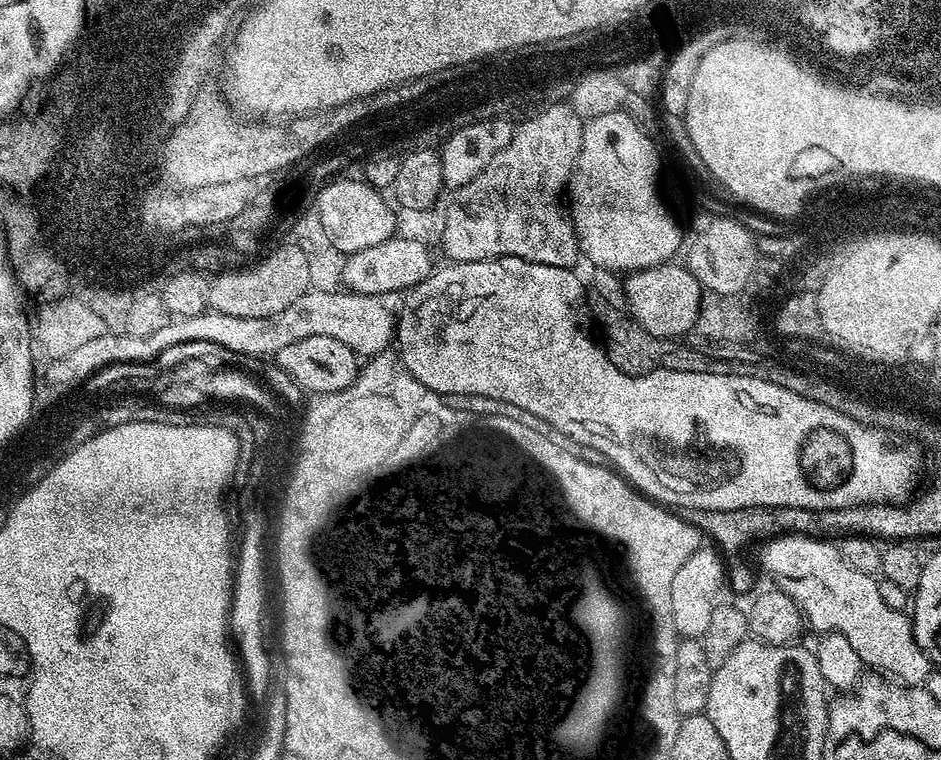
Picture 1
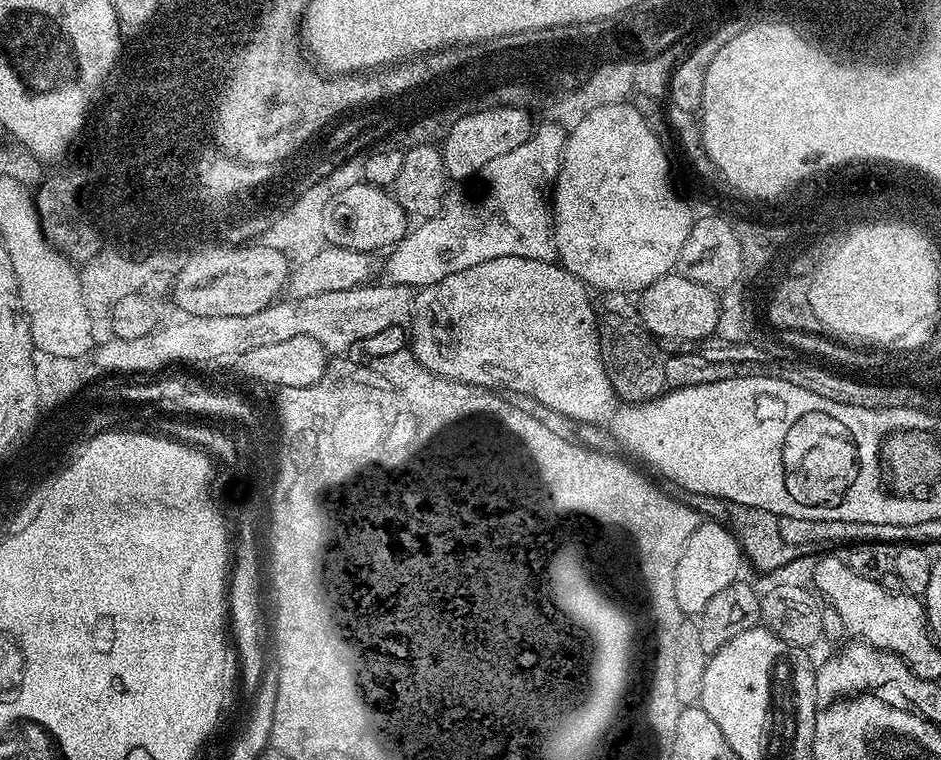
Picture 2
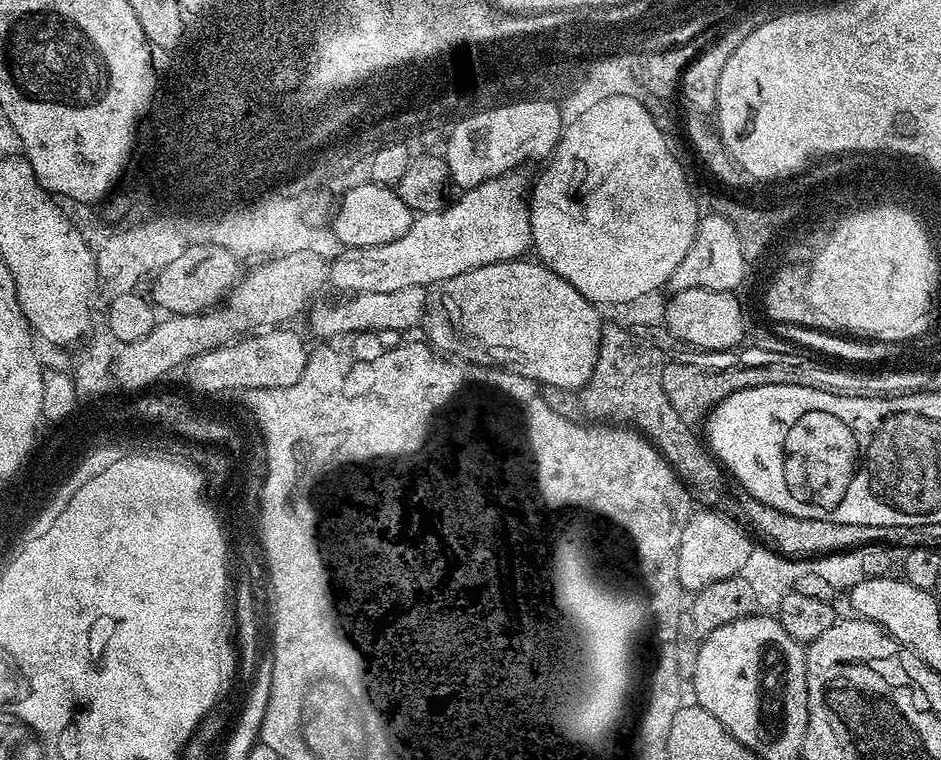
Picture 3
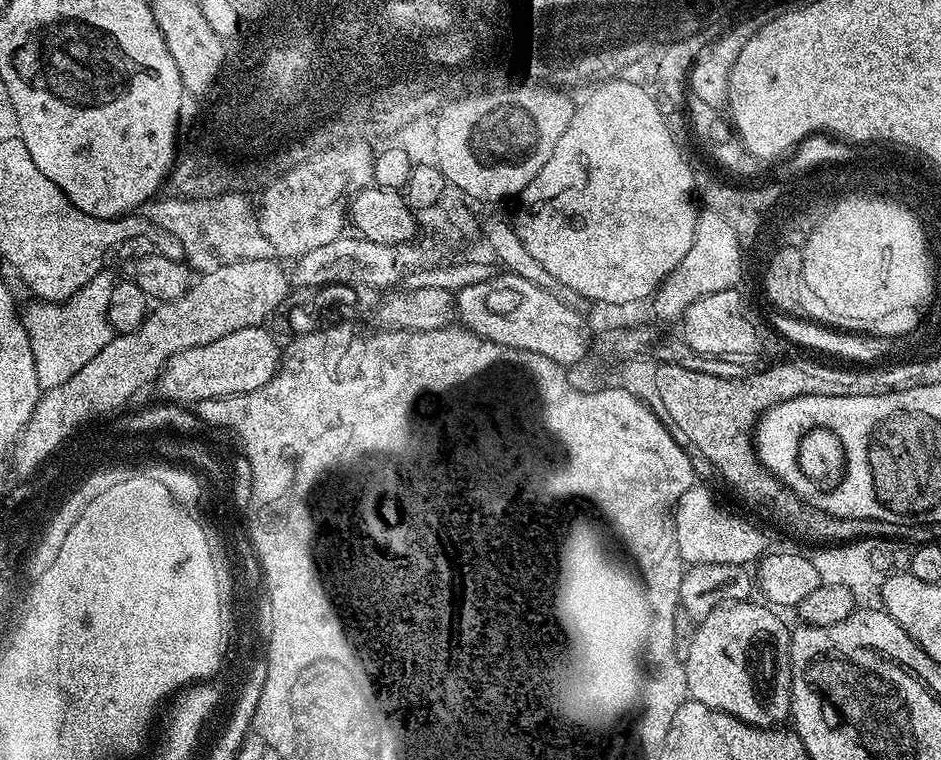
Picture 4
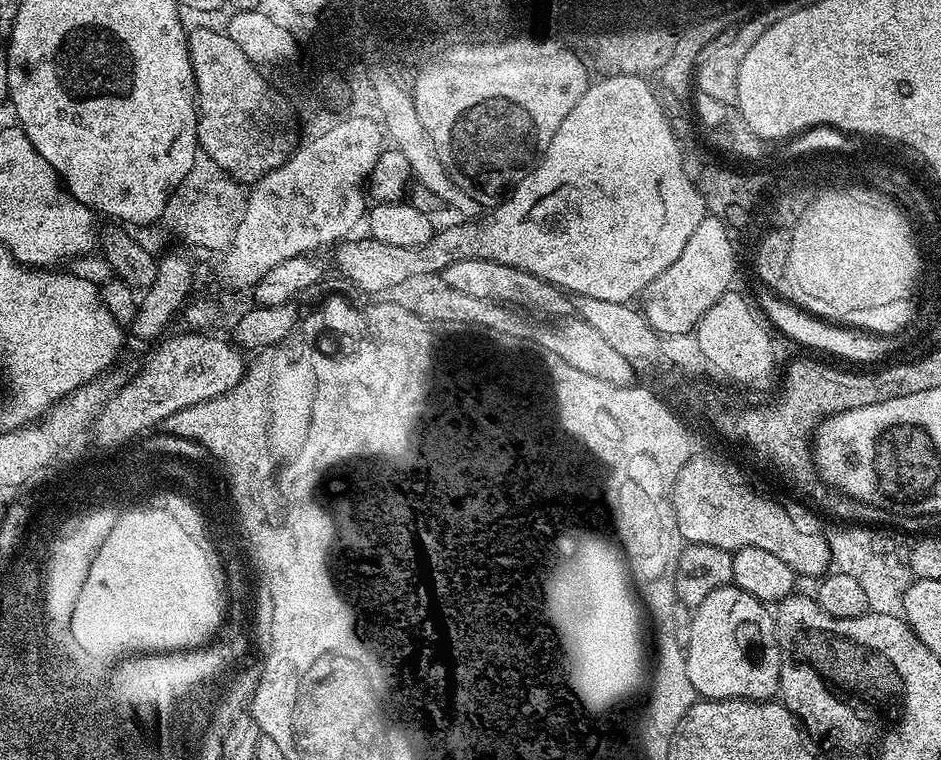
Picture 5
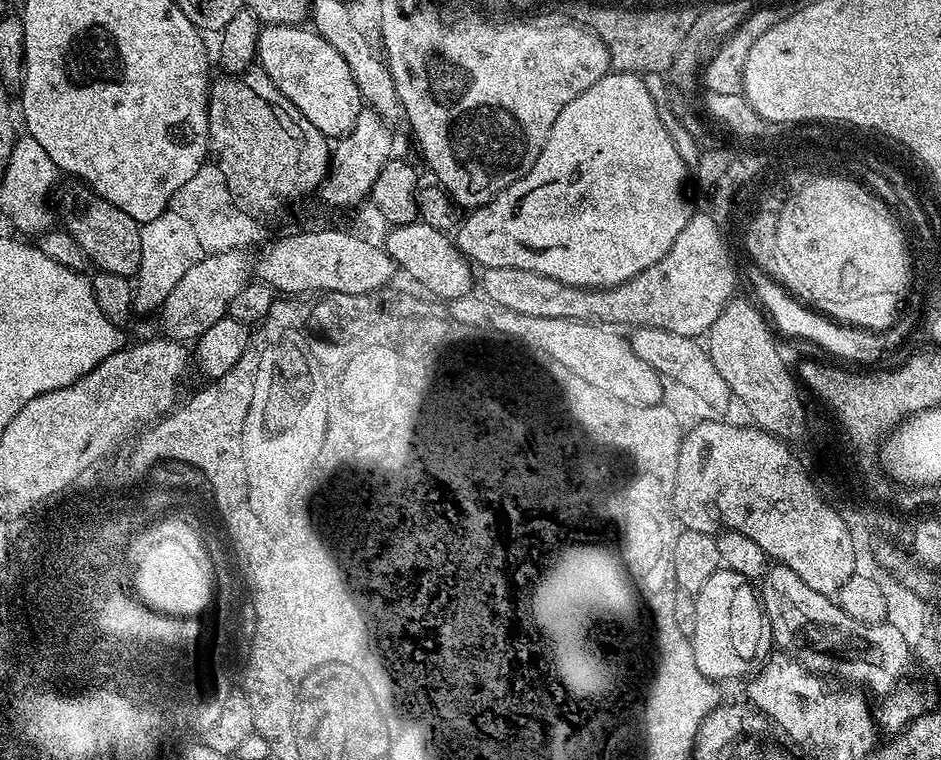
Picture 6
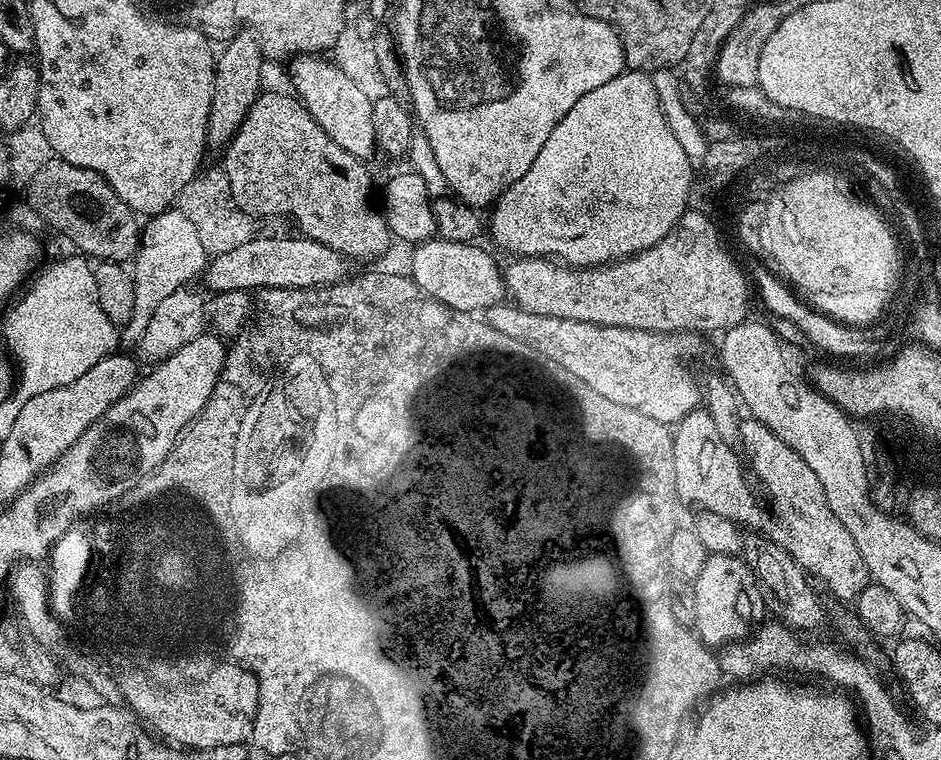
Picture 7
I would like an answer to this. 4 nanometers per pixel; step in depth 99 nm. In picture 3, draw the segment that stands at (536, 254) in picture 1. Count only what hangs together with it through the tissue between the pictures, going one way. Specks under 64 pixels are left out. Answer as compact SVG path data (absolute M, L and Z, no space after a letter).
M513 170L498 178L490 178L478 186L461 191L460 197L440 212L417 215L410 230L406 230L398 242L344 248L331 261L328 269L331 287L341 288L344 294L386 294L386 290L406 290L406 286L427 289L428 284L439 286L483 264L527 257L532 248L528 213L530 180L522 173Z

